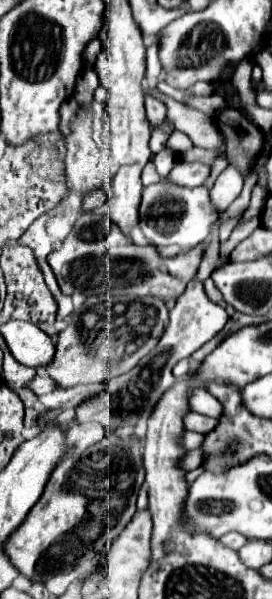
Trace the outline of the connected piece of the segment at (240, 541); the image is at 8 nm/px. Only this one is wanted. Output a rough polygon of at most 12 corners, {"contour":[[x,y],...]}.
{"contour":[[230,532],[222,538],[232,550],[240,548],[248,542],[248,538]]}

